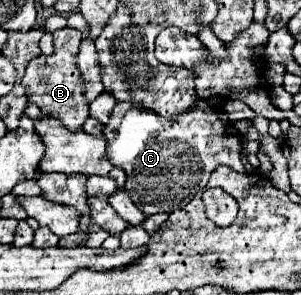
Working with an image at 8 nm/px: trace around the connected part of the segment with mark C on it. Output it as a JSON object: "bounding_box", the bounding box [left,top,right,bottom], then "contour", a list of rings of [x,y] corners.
{"bounding_box":[104,100,244,214],"contour":[[[198,100],[198,104],[182,114],[178,120],[166,120],[154,114],[148,108],[134,106],[132,102],[120,102],[114,106],[110,122],[104,126],[104,138],[108,142],[108,158],[112,164],[120,166],[126,172],[124,190],[130,194],[132,202],[146,214],[158,212],[174,212],[184,208],[186,202],[202,188],[206,188],[208,176],[218,166],[226,164],[232,170],[244,172],[240,160],[240,134],[234,128],[234,122],[226,116],[224,110],[210,106],[206,100]]]}

